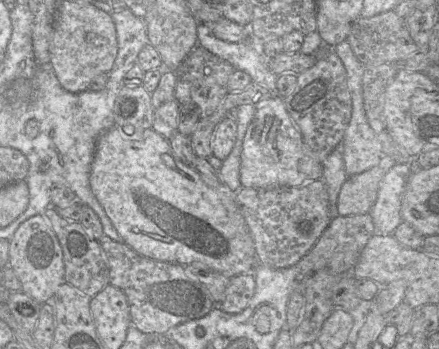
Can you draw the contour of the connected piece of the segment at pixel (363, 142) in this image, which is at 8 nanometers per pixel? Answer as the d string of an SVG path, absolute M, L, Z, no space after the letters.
M346 40L337 44L332 49L345 67L347 73L347 86L349 88L352 101L351 119L341 141L345 171L348 177L350 177L377 166L383 157L383 152L378 138L367 121L364 109L362 91L364 66L358 61Z

